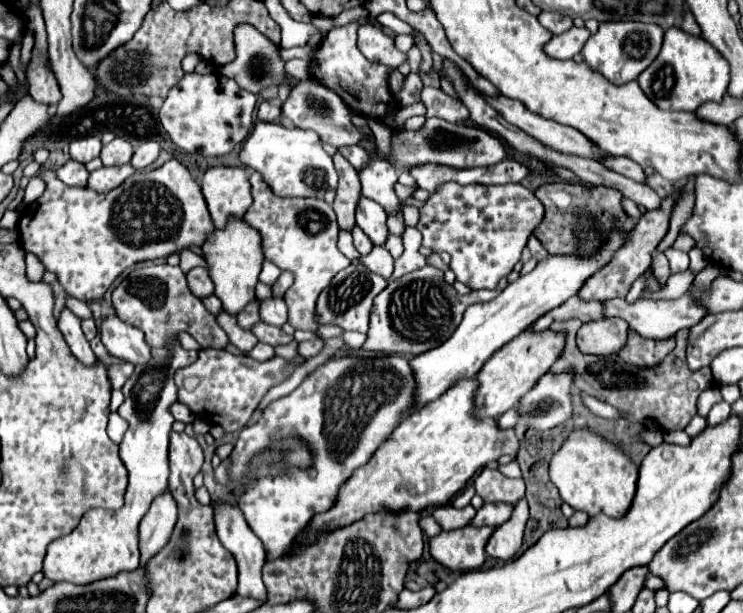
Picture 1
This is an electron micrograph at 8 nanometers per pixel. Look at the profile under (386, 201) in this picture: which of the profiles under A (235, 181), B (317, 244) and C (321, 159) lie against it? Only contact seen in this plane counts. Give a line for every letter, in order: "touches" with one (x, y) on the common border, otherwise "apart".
A: apart
B: apart
C: apart

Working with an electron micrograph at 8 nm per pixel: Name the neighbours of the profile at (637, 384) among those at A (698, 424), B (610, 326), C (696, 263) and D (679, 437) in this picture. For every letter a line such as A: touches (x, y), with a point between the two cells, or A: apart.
A: touches (689, 421)
B: touches (593, 354)
C: apart
D: touches (672, 430)

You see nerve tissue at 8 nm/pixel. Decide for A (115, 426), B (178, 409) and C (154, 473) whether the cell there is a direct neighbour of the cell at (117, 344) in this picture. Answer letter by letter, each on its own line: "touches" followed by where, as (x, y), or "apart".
A: apart
B: apart
C: touches (147, 361)

